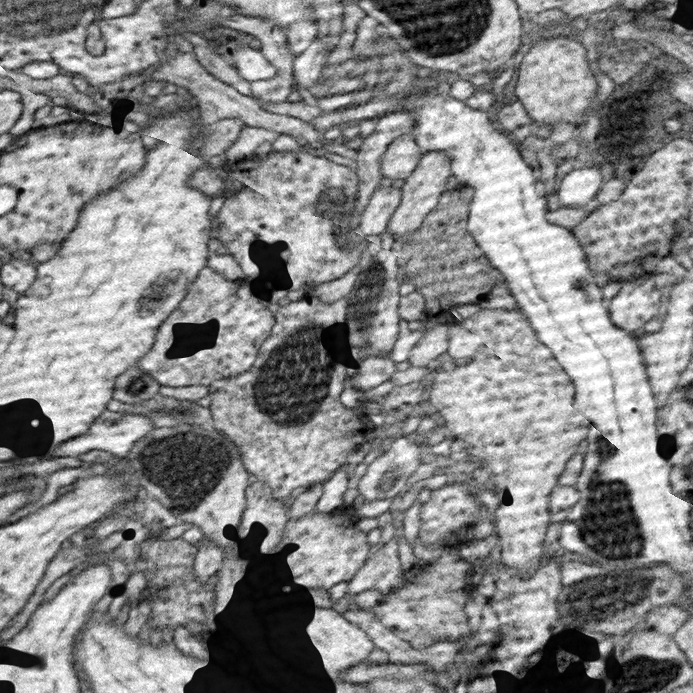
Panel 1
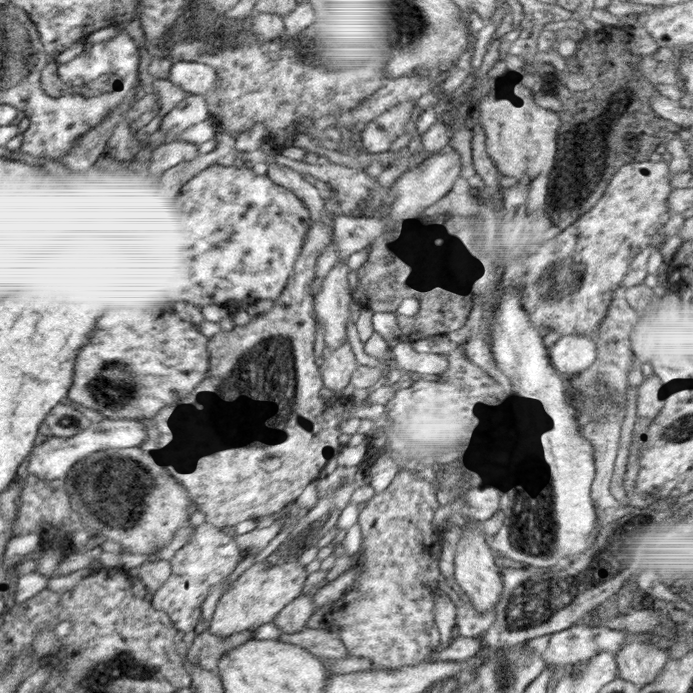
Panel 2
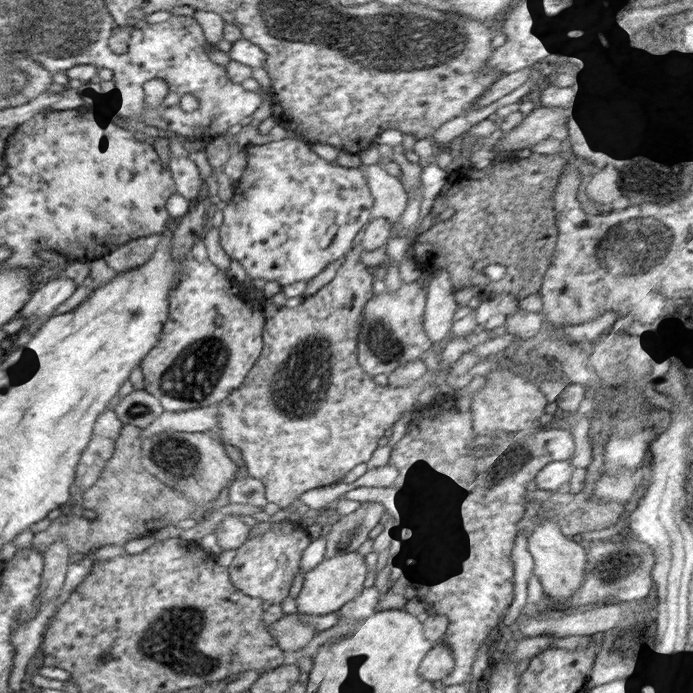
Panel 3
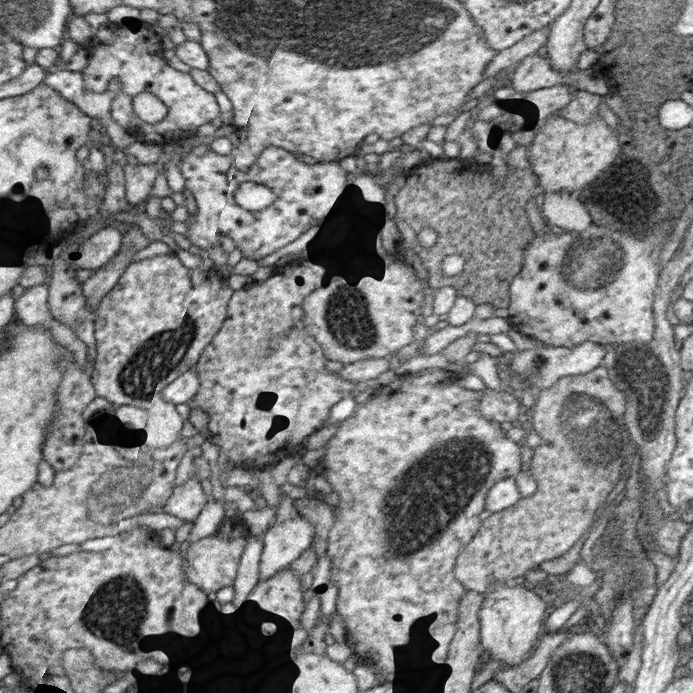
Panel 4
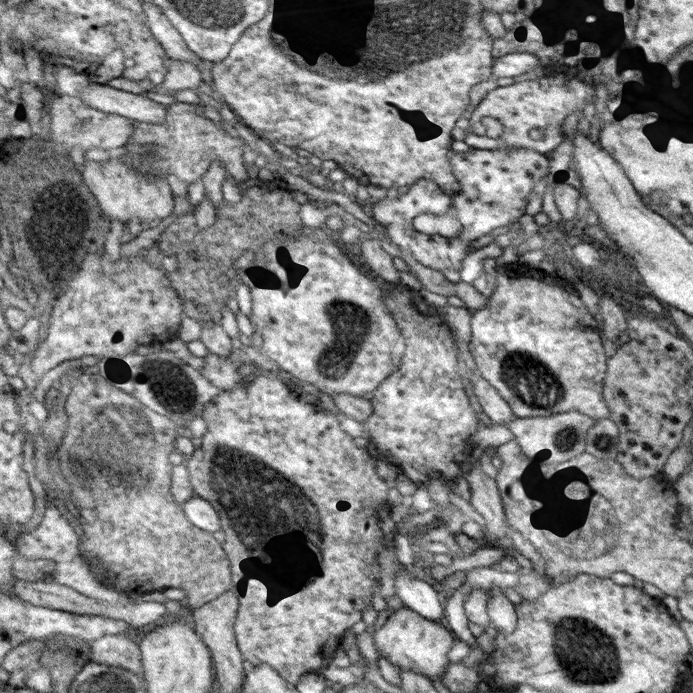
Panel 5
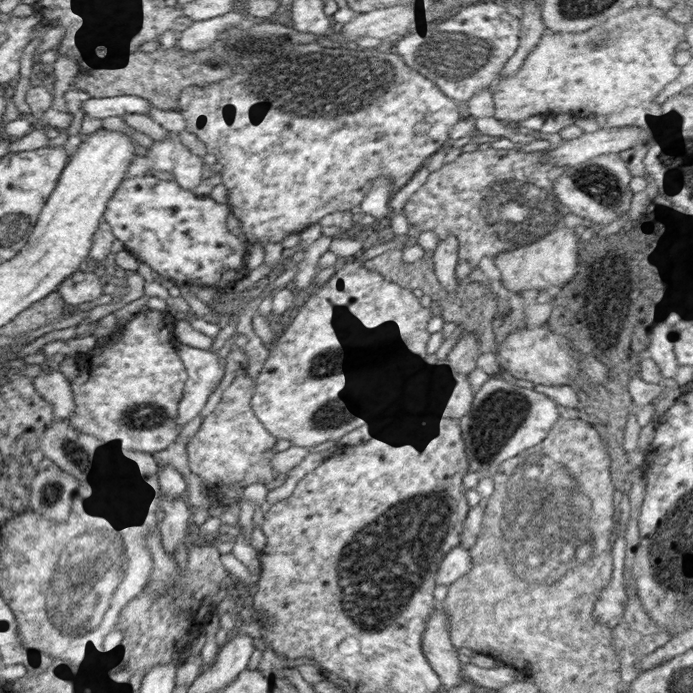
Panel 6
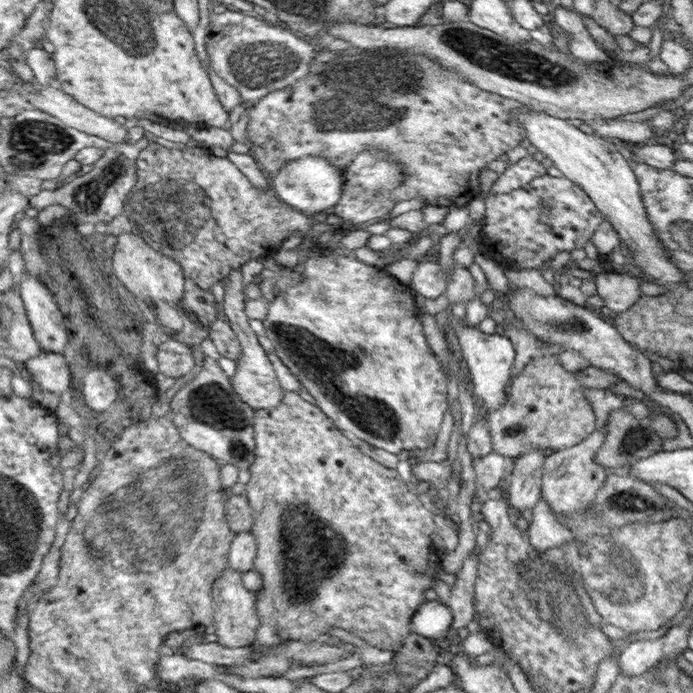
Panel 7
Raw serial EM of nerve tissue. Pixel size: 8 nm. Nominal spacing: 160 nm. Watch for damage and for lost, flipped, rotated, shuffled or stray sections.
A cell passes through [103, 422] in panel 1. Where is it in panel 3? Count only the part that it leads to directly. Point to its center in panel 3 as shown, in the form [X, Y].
[198, 420]

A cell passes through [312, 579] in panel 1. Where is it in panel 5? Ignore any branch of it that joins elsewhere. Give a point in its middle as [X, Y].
[411, 643]

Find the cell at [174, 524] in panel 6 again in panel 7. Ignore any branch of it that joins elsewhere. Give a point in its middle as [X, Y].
[524, 491]

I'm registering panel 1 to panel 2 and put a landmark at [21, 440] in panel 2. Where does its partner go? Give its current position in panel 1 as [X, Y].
[81, 413]

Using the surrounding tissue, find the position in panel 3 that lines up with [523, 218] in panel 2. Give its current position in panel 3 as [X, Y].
[600, 181]

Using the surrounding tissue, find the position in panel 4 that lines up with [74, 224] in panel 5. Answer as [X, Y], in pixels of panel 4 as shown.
[622, 217]

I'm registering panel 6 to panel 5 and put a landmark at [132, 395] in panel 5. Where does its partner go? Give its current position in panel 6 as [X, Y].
[536, 435]

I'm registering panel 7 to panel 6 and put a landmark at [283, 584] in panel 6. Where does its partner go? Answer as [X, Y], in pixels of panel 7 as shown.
[408, 584]

